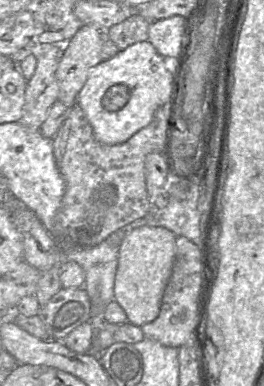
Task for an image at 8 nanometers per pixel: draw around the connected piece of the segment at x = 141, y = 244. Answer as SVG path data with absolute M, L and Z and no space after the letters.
M144 225L133 229L123 239L119 248L113 298L124 310L129 323L141 327L157 318L175 262L176 237L165 227Z

